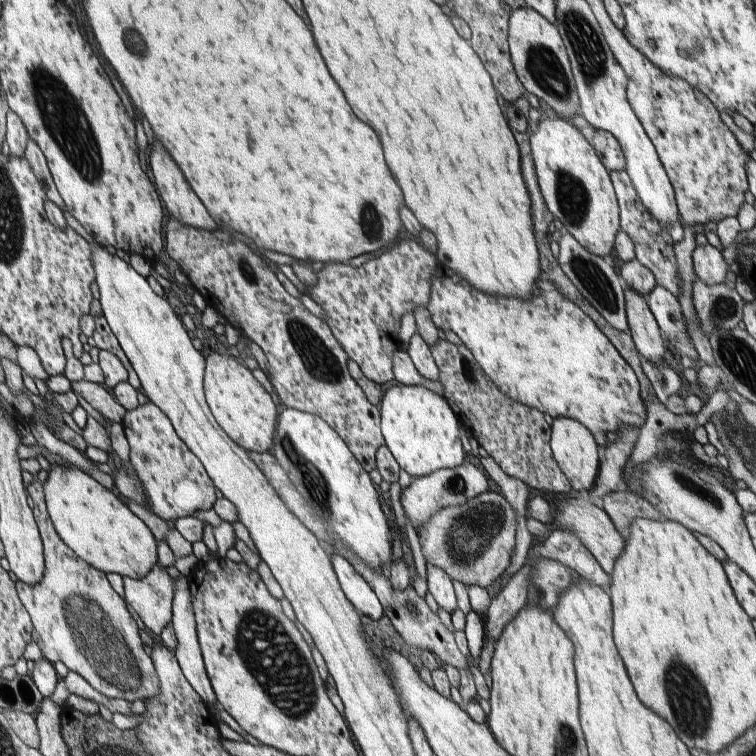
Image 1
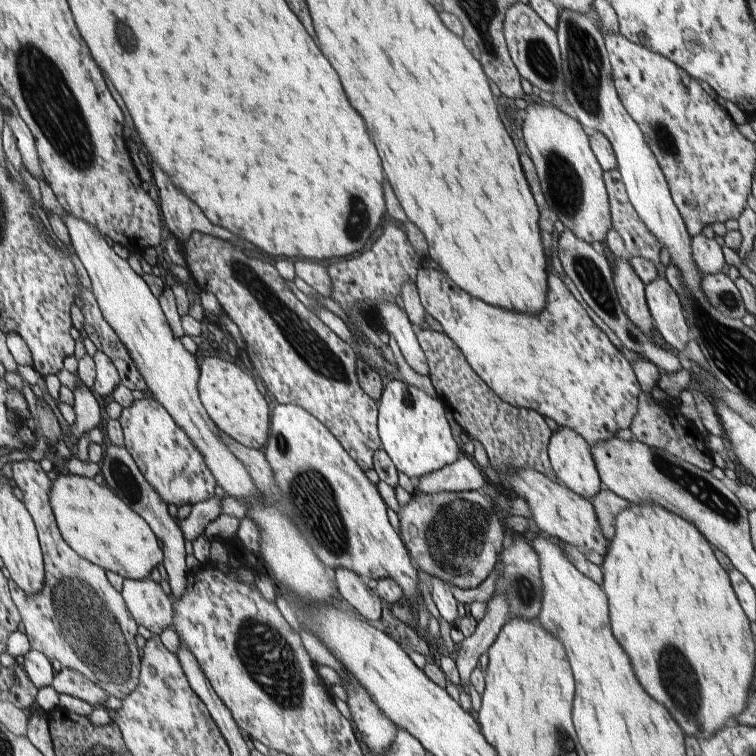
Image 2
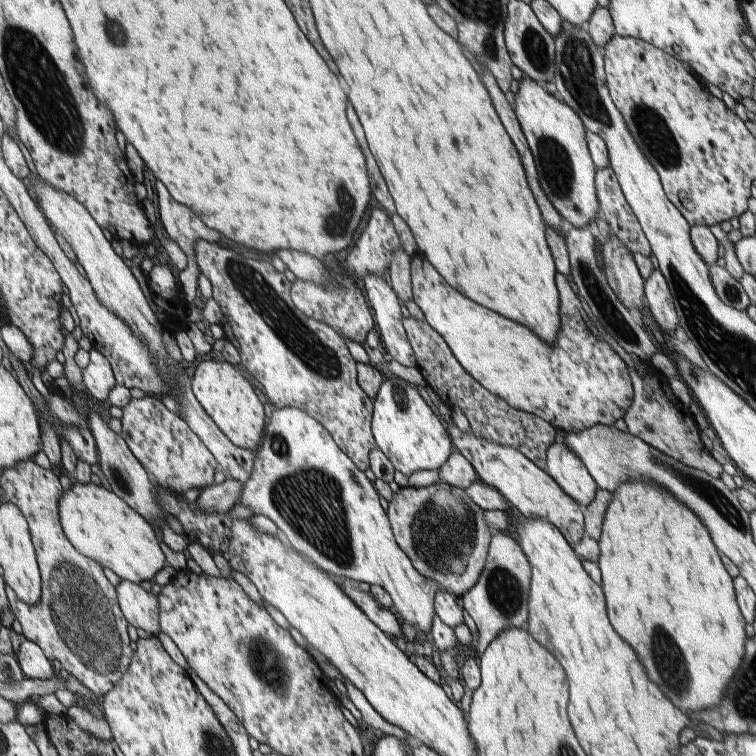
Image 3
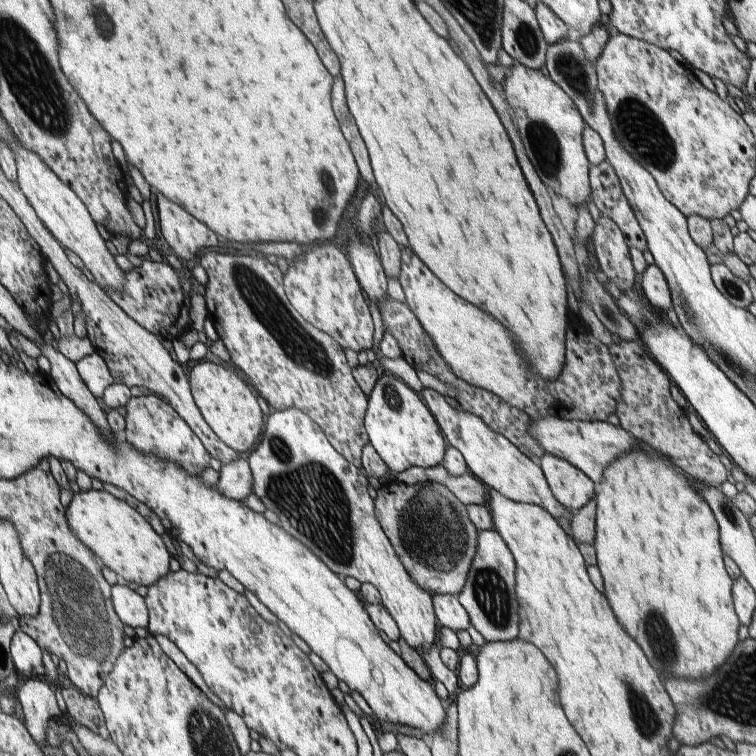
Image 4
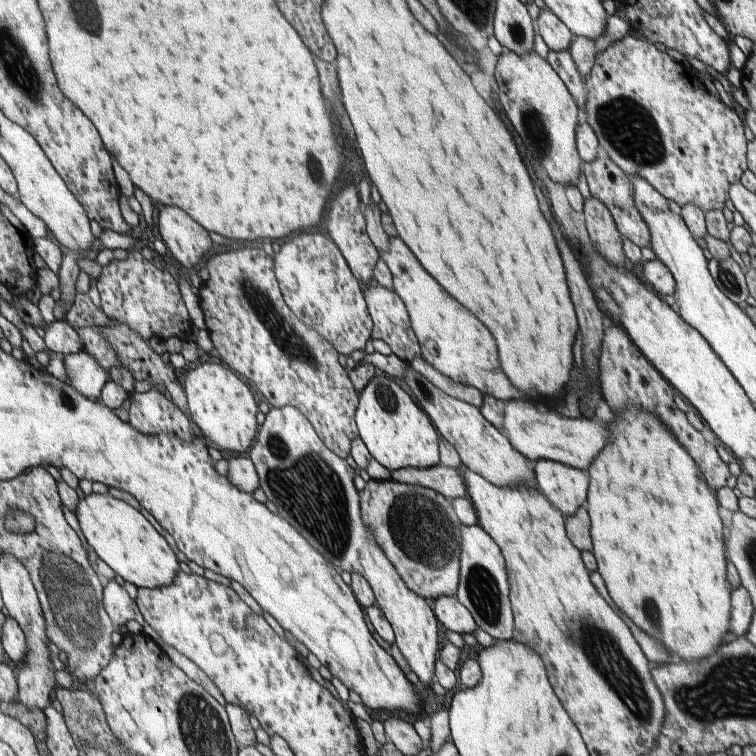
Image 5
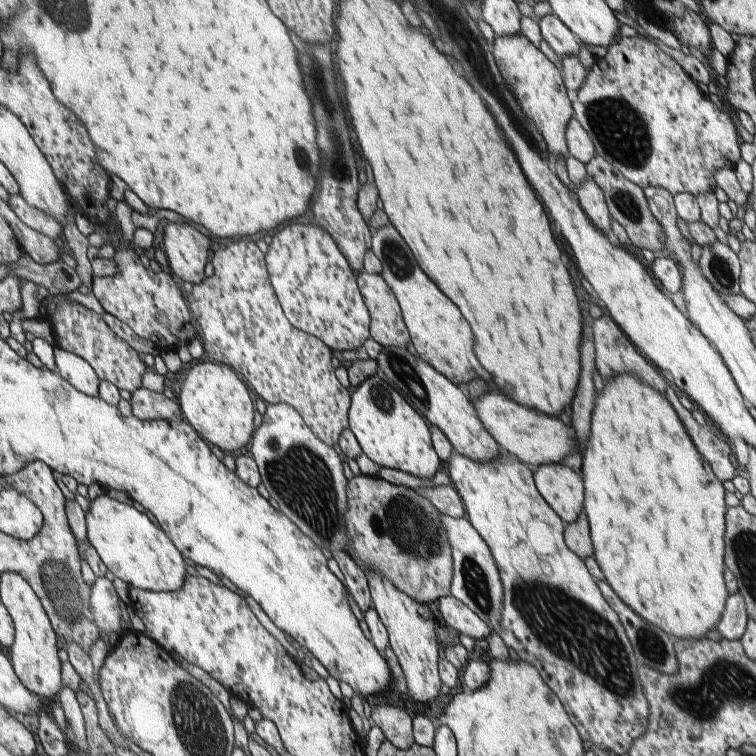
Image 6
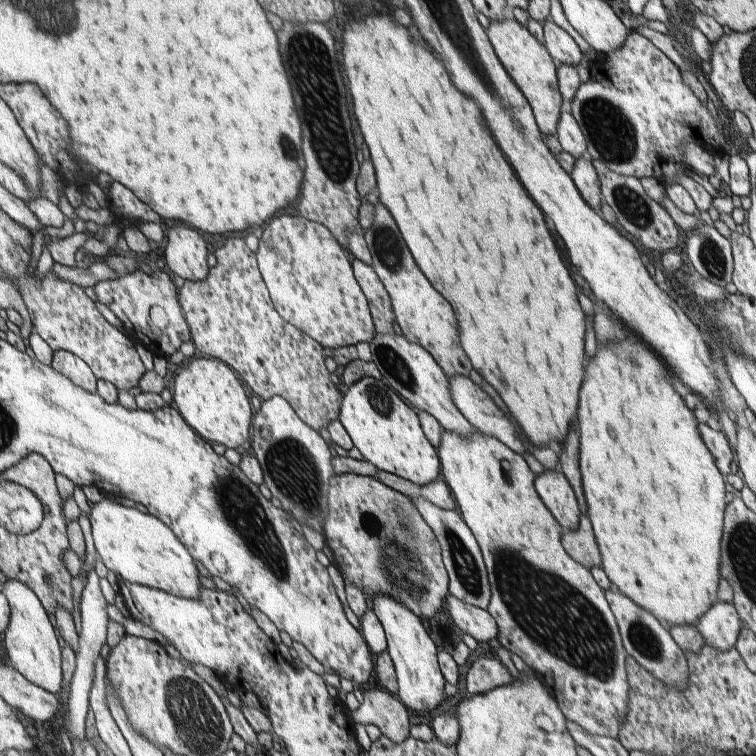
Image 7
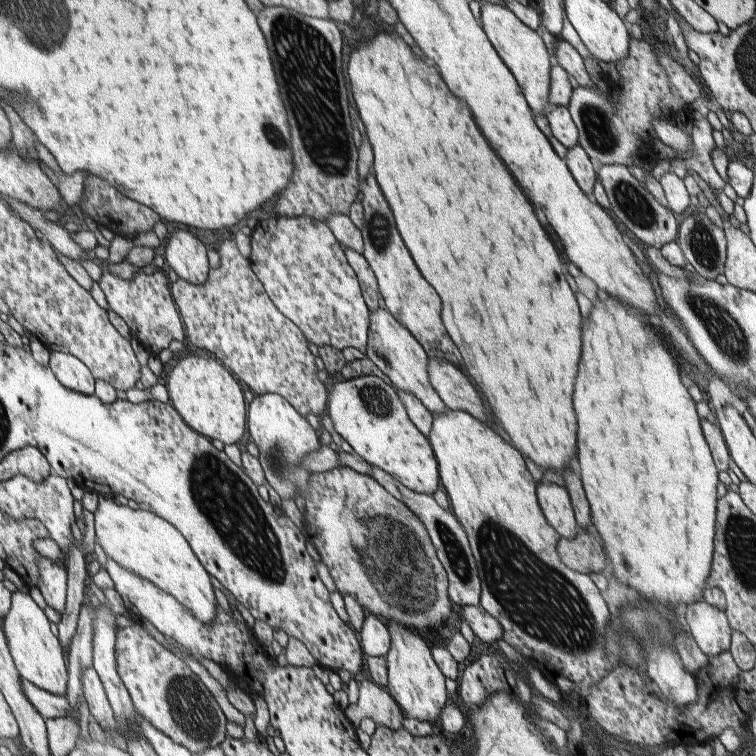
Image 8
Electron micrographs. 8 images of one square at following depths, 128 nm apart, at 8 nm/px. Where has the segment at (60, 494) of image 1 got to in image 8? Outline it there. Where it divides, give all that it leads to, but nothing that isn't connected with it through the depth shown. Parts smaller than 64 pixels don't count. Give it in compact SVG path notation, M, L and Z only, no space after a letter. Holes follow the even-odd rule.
M99 497L99 504L95 516L95 542L98 542L106 556L115 560L122 568L131 573L145 578L157 585L164 592L170 593L183 605L186 605L203 623L213 623L216 616L216 598L212 590L212 582L208 571L202 568L202 563L190 546L186 536L171 525L165 518L157 513L145 511L144 509L134 510L128 505L118 505L113 498Z

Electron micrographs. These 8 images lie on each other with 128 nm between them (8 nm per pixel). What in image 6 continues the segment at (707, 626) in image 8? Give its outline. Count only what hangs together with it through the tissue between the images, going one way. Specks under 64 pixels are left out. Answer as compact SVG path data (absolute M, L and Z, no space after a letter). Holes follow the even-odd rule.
M739 592L732 593L725 602L722 618L717 624L718 632L729 641L741 640L748 619L747 604L743 596Z

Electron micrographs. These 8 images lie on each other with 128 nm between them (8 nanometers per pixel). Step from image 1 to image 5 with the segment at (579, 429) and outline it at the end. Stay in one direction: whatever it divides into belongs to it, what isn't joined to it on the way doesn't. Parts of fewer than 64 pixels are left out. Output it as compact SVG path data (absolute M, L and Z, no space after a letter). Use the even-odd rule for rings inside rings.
M536 461L536 484L539 492L566 516L586 504L589 491L589 472L558 461Z

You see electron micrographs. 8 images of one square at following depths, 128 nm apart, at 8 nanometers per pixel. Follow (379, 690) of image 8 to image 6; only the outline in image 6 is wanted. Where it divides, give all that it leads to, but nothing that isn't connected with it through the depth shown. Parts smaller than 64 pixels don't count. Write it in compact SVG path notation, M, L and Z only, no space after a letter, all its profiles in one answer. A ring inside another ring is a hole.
M386 704L372 710L370 721L378 726L394 746L405 751L414 743L413 719L405 710Z

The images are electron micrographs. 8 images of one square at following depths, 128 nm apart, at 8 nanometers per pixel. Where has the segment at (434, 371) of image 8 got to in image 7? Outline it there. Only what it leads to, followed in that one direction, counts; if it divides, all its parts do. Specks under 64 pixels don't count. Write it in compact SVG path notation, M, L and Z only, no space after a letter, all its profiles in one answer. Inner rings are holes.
M465 376L449 379L452 385L454 404L461 409L466 420L473 424L478 432L497 438L514 452L530 453L521 441L514 422L492 401L486 391Z

